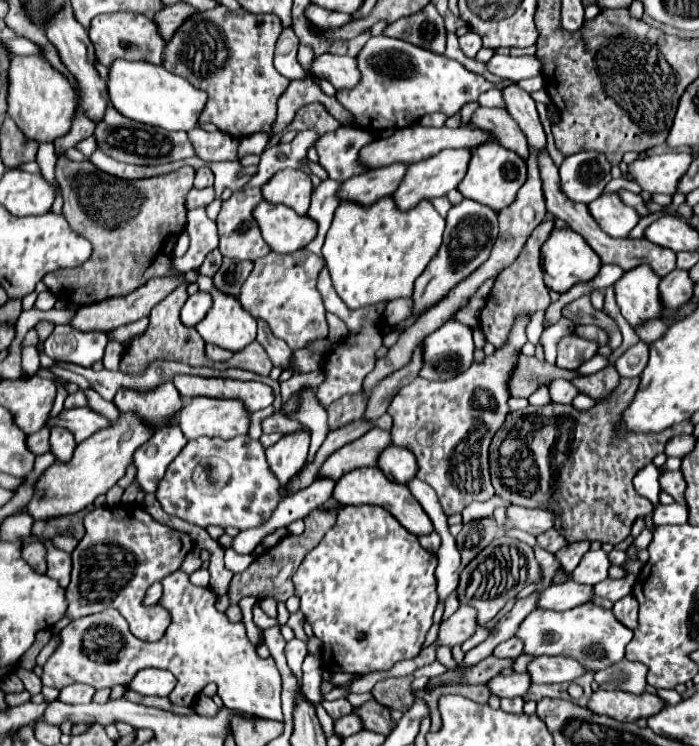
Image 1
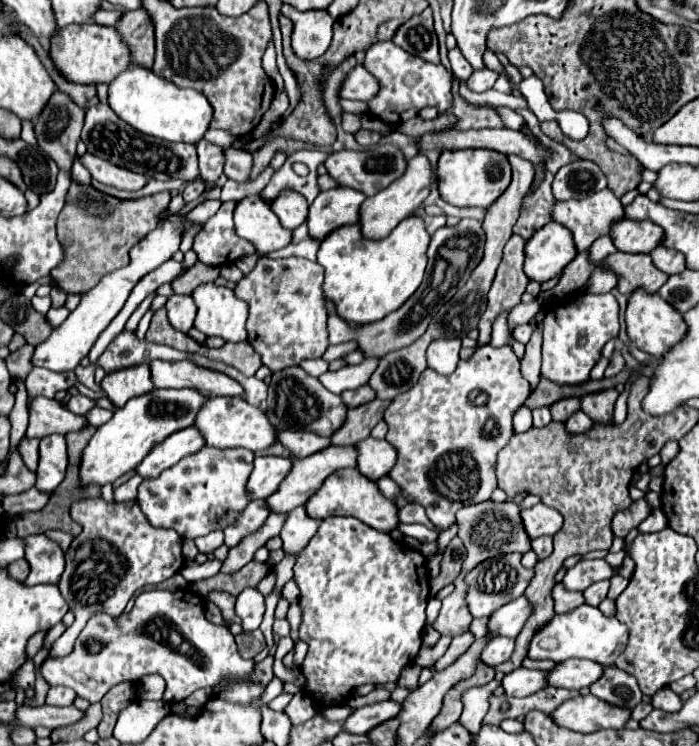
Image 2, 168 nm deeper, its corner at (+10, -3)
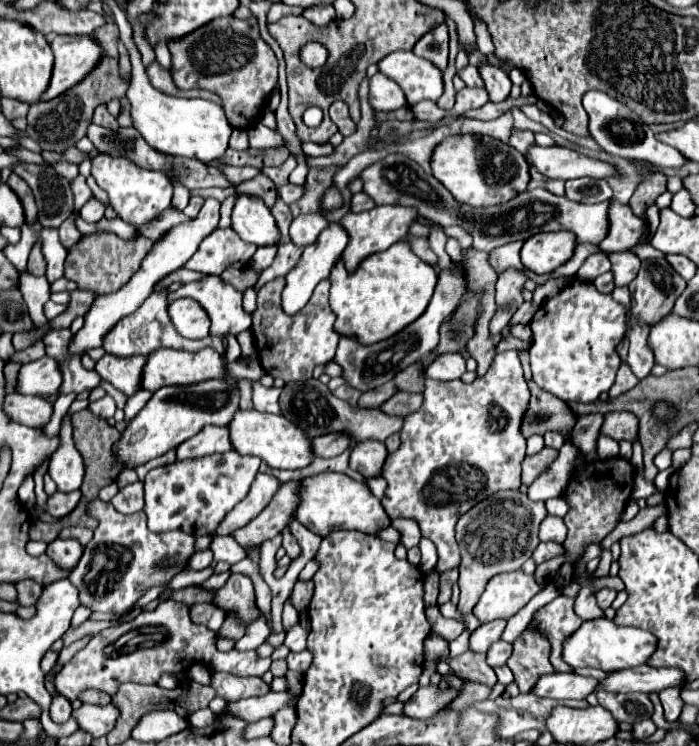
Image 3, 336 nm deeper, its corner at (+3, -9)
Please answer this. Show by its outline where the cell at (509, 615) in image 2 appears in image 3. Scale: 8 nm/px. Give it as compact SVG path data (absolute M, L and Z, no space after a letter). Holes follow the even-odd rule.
M492 620L480 628L476 628L470 636L470 650L474 652L488 652L488 648L502 638L506 628L506 620Z

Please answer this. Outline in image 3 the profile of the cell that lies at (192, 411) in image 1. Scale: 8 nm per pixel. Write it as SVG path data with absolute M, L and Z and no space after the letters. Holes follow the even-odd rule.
M236 410L232 422L228 424L230 430L230 442L232 448L246 456L258 456L262 458L268 466L272 468L304 468L306 464L310 464L310 440L304 436L304 432L296 426L292 426L292 422L288 422L284 416L276 416L276 414L262 414L258 410Z

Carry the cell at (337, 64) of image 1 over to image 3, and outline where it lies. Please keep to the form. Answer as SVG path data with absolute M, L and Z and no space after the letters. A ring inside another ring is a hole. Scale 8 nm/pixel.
M374 74L370 78L370 106L374 110L398 110L404 104L404 92L392 82L390 78L384 78L384 74Z

